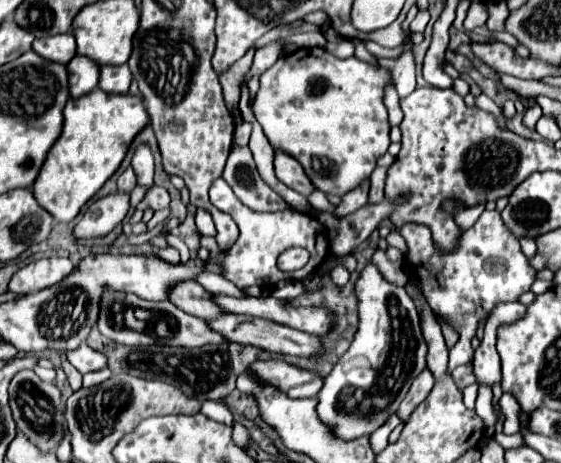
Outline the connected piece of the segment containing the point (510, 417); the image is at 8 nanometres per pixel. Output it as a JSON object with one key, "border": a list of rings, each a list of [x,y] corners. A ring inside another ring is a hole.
{"border":[[[503,393],[503,395],[501,395],[501,399],[499,399],[499,405],[501,405],[503,413],[505,413],[505,425],[503,425],[503,433],[505,433],[505,435],[519,433],[519,413],[521,413],[519,403],[513,399],[513,395]]]}

